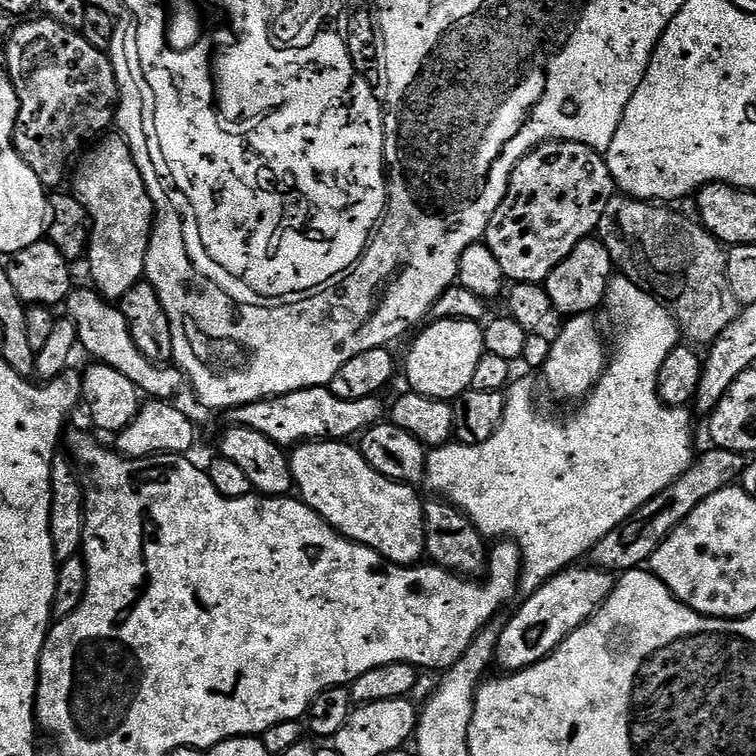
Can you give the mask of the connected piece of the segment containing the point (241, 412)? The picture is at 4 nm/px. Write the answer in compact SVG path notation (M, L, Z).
M328 386L303 388L285 396L270 396L266 400L243 404L231 409L230 416L235 427L258 430L258 434L266 434L266 438L281 446L295 446L310 440L329 438L344 442L352 438L348 436L355 437L385 419L386 404L380 399L379 395L374 395L361 400L347 400L335 396Z

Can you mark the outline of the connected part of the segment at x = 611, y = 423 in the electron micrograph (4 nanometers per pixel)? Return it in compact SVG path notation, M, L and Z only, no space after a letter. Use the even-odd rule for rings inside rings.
M616 274L608 282L603 307L608 308L608 316L612 319L613 326L616 327L616 353L613 356L611 353L596 387L588 393L586 402L577 407L581 408L568 421L555 420L552 416L536 416L536 400L532 397L531 386L526 381L516 378L509 383L506 389L502 422L498 426L498 430L494 430L490 439L481 444L446 443L441 448L431 449L424 462L423 483L428 484L432 494L447 500L449 504L453 504L458 510L466 513L481 536L485 538L500 536L496 538L504 542L511 542L520 549L520 583L518 588L524 594L537 592L547 580L551 580L553 576L564 571L565 568L575 565L579 561L576 560L579 556L587 557L591 553L592 547L599 540L606 538L606 534L610 534L610 530L627 524L629 518L638 509L646 506L646 502L650 502L658 494L662 494L662 490L666 490L666 486L674 483L689 468L694 459L694 451L692 452L693 413L687 407L670 408L663 404L660 397L656 395L658 370L662 366L662 362L666 362L666 354L670 354L670 350L678 347L682 340L680 327L676 325L676 320L668 311L667 304L657 300L652 293L640 288L634 282L630 282L630 278Z

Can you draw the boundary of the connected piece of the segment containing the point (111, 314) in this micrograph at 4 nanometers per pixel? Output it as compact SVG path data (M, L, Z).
M75 287L64 303L67 319L75 324L77 343L92 355L93 359L108 364L125 374L137 388L151 399L173 399L181 386L184 386L183 373L177 367L156 365L141 354L134 345L129 324L119 307L107 301L93 287Z

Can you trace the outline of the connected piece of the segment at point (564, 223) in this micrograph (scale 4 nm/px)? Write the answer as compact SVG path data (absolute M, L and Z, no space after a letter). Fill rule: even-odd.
M573 140L537 144L508 175L504 200L486 226L483 243L502 266L505 281L543 284L550 270L564 261L578 242L599 229L606 202L613 195L612 175L601 153Z

